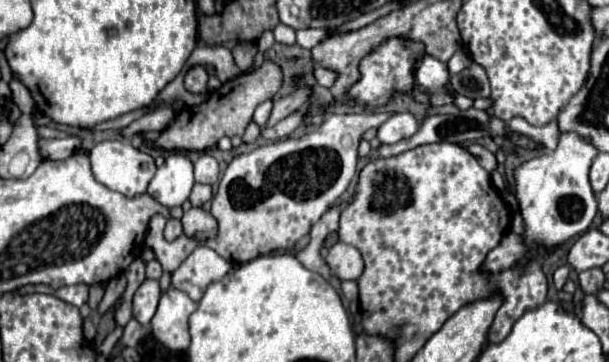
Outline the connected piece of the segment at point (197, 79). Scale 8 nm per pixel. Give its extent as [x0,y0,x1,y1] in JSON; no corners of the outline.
[184,66,208,94]

